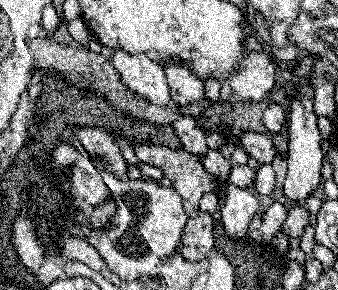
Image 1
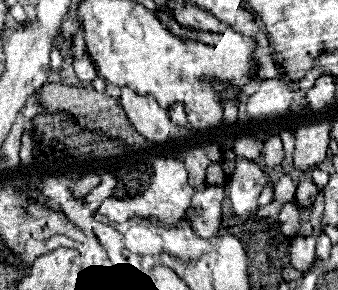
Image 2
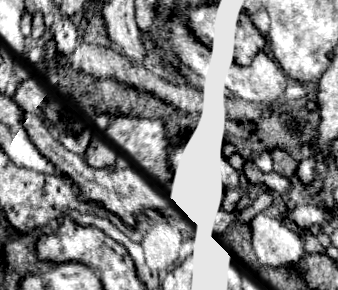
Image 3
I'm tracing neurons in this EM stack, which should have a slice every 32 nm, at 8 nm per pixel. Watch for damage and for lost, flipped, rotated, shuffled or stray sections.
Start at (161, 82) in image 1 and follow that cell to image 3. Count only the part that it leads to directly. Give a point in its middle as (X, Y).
(124, 35)

